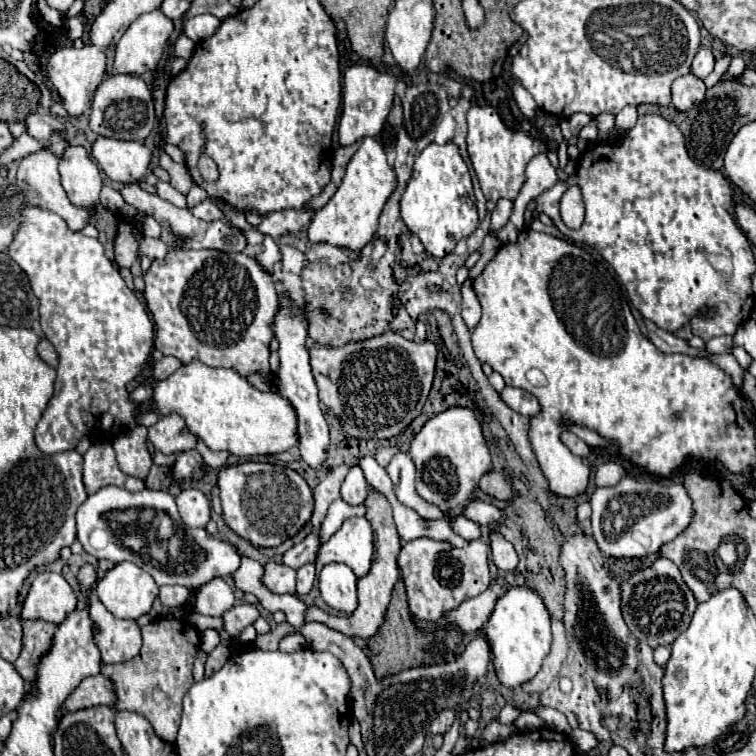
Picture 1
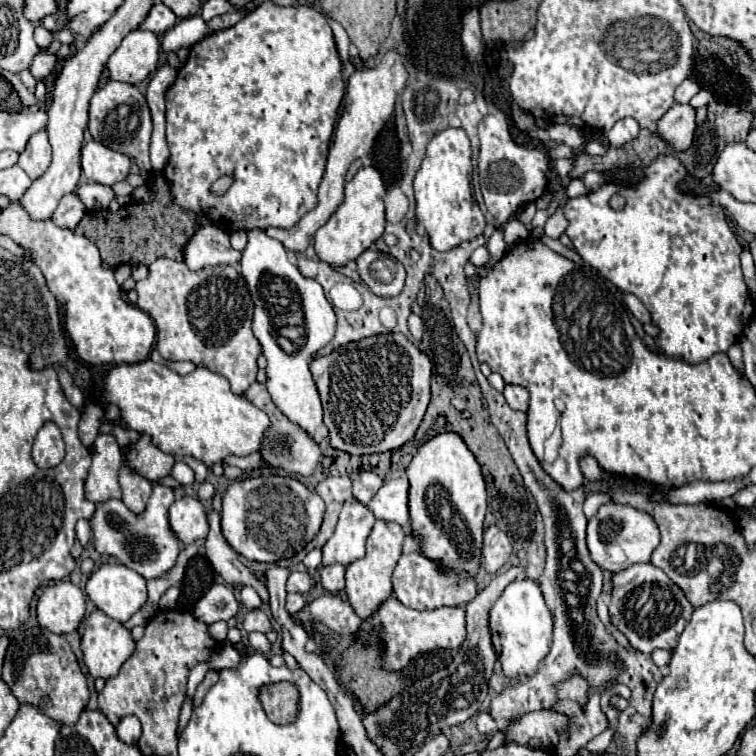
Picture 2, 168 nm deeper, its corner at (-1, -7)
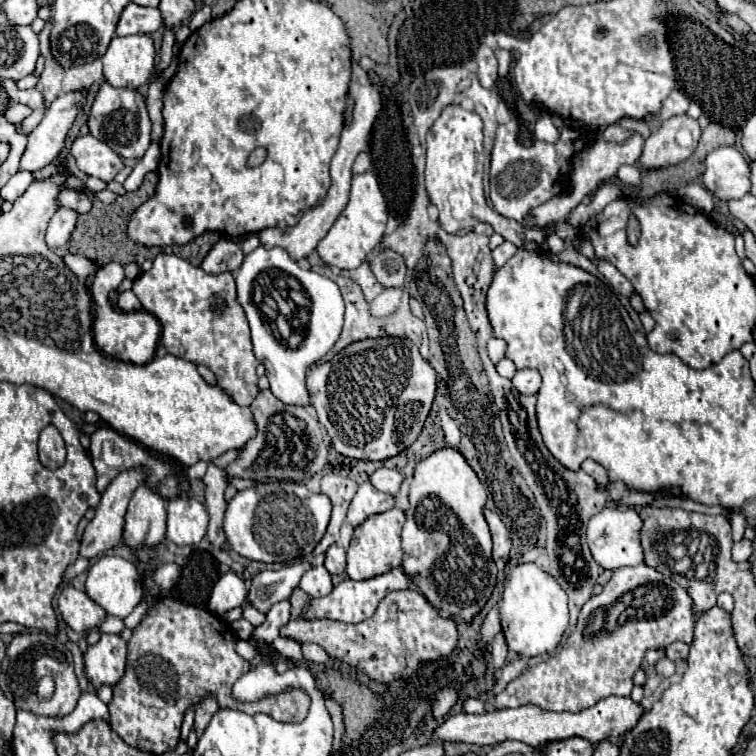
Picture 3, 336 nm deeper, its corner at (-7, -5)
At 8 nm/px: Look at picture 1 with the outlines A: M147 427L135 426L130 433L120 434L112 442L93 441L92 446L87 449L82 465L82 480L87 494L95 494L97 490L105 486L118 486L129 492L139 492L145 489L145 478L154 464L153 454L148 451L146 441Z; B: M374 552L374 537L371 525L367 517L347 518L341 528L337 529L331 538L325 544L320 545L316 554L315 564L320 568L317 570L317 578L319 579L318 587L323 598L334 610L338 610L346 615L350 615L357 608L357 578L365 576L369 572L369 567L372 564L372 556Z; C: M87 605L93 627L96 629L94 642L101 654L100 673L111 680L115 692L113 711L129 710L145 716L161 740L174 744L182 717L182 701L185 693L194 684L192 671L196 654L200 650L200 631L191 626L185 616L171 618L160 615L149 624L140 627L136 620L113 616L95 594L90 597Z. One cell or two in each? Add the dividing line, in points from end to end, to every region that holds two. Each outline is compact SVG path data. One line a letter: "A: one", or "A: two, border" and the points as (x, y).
A: two, border (111, 442), (118, 467), (129, 476), (140, 478), (143, 481)
B: two, border (320, 566), (326, 563), (342, 562), (357, 577)
C: two, border (140, 627), (141, 645), (133, 657), (126, 661), (102, 664)

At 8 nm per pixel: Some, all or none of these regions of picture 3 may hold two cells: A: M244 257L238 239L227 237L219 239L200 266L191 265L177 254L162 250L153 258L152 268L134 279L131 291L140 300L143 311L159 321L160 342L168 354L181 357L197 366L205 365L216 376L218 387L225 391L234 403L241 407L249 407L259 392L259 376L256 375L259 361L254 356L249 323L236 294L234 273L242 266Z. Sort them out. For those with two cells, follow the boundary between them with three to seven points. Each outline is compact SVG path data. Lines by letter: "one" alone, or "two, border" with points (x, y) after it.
A: two, border (200, 266), (204, 271), (212, 274), (225, 270), (233, 273)

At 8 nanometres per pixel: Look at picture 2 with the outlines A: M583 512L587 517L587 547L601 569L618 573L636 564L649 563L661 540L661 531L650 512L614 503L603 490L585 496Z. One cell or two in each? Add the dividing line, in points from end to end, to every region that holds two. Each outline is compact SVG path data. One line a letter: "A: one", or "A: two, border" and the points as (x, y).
A: two, border (611, 501), (604, 502), (587, 520)

